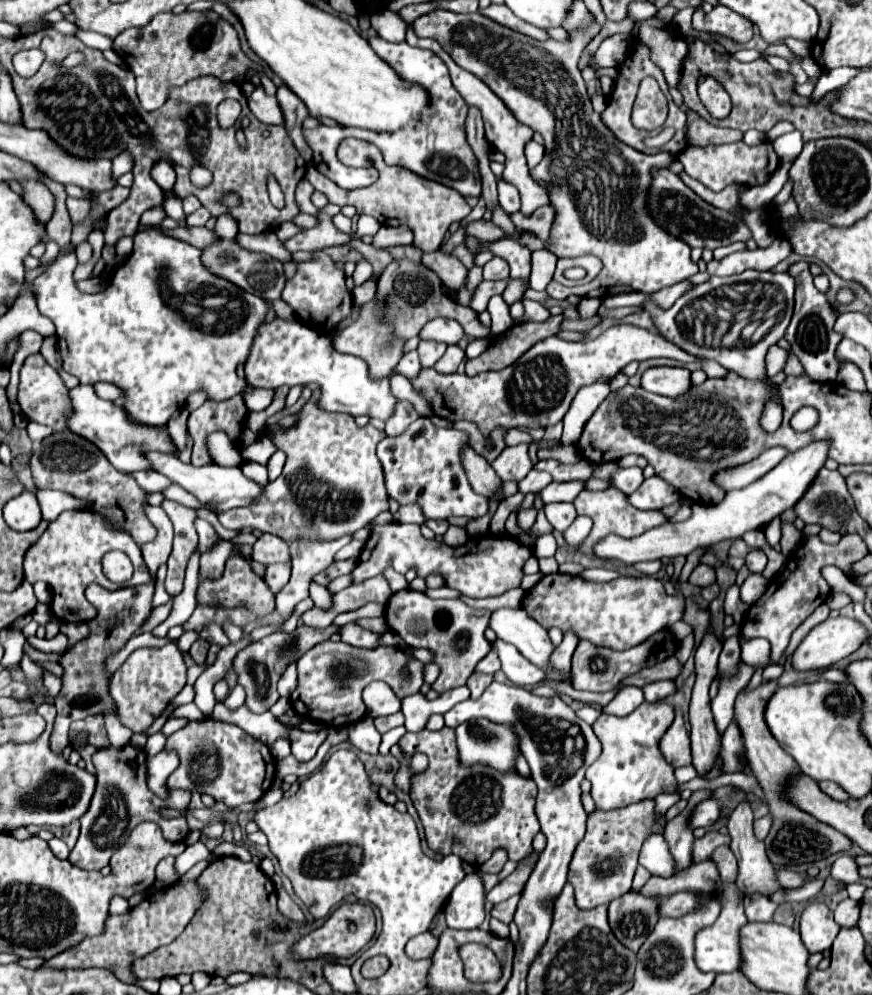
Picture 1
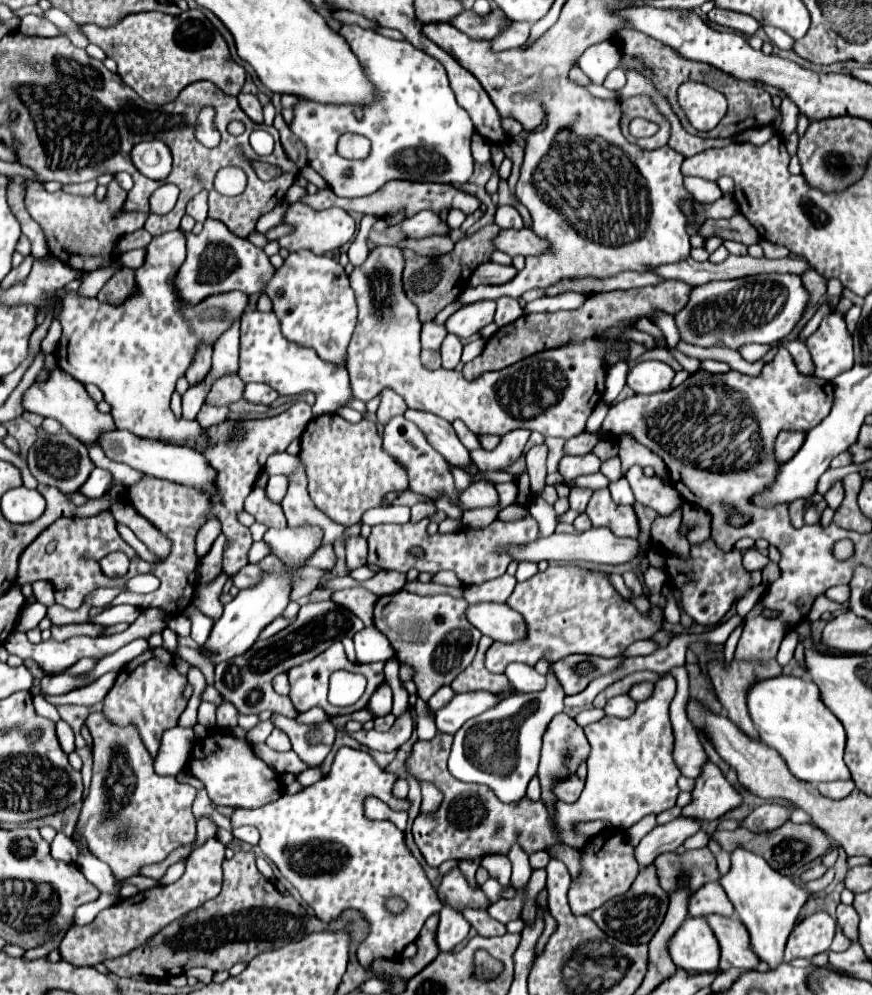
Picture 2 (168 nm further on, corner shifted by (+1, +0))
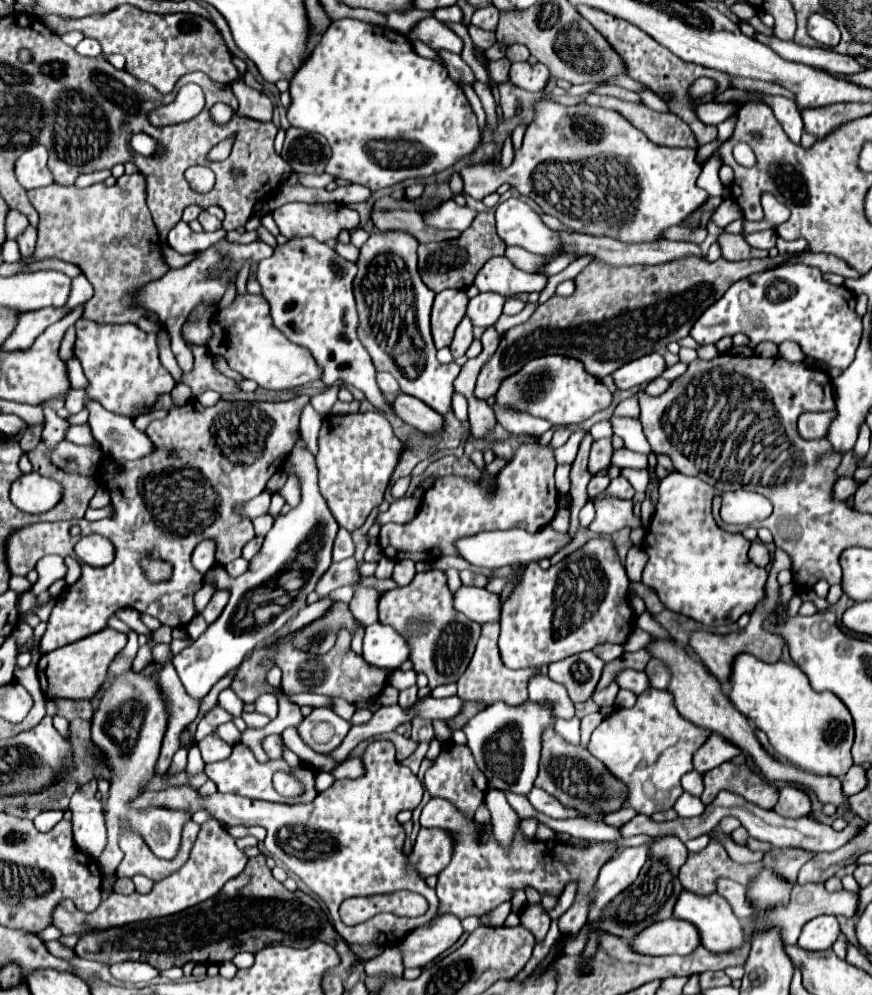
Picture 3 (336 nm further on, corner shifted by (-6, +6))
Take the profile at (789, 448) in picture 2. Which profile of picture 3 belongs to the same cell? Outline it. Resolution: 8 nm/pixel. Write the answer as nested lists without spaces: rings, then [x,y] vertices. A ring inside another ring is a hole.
[[[836,410],[832,412],[806,412],[798,418],[798,432],[806,440],[826,438],[826,430],[830,428],[830,422],[834,420]]]

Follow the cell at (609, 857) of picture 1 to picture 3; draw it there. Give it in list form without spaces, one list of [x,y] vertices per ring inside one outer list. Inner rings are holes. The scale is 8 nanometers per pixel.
[[[590,898],[586,900],[578,900],[570,906],[570,910],[560,918],[560,934],[564,938],[576,938],[582,930],[582,926],[586,924],[586,916],[588,916],[588,908],[590,908]]]

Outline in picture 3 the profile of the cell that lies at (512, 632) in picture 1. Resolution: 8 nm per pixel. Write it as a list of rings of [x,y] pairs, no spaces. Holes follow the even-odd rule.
[[[460,586],[454,592],[454,608],[478,624],[500,618],[498,594],[492,594],[486,588]]]

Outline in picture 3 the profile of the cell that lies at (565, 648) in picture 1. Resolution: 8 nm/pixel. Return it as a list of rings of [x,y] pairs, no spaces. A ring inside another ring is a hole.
[[[530,700],[522,706],[508,706],[504,702],[496,702],[472,716],[462,730],[468,736],[468,748],[472,750],[474,760],[478,768],[486,774],[486,778],[496,788],[506,788],[524,796],[534,786],[538,774],[542,730],[552,722],[554,720],[548,706],[540,706]]]

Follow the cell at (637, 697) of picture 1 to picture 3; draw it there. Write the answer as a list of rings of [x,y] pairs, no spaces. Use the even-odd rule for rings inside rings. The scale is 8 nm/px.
[[[620,690],[616,696],[616,708],[632,708],[636,702],[636,694],[630,690]]]

